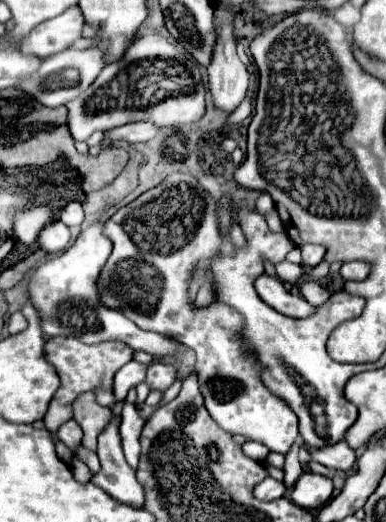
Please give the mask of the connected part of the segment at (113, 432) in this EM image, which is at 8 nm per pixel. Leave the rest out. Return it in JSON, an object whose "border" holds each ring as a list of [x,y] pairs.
{"border":[[[111,415],[111,421],[99,435],[97,455],[101,461],[101,471],[93,475],[91,483],[107,491],[113,499],[121,503],[143,505],[143,487],[135,479],[135,471],[125,463],[121,451],[121,435],[119,435],[121,417]]]}

